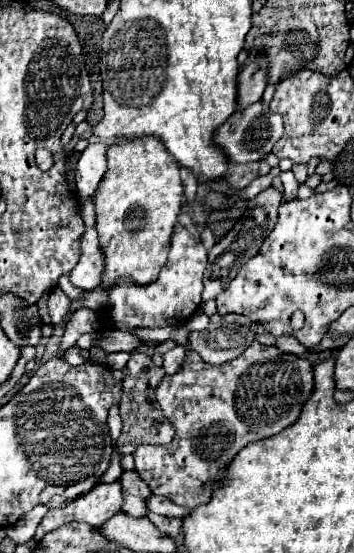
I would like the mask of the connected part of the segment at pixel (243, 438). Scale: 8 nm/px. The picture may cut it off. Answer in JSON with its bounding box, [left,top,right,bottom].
[133,341,313,509]

